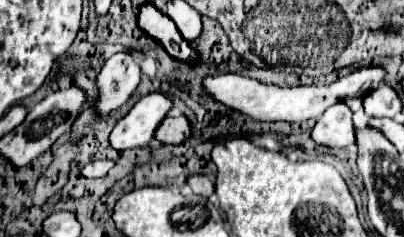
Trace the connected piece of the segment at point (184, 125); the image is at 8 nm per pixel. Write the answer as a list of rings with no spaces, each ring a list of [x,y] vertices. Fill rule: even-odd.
[[[167,115],[159,125],[155,137],[163,145],[181,145],[189,137],[189,133],[191,133],[191,123],[185,115],[177,115],[177,117]]]

